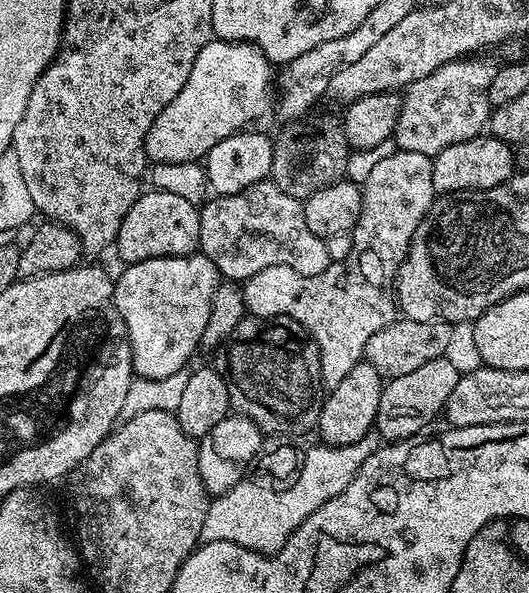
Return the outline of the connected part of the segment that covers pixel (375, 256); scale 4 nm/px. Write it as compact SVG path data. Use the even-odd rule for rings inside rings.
M402 149L380 160L361 185L361 210L351 234L353 250L342 261L334 260L327 271L319 275L301 275L287 266L267 267L265 271L251 275L243 282L246 310L252 316L254 313L257 317L290 317L298 321L321 348L320 380L322 377L329 387L339 384L364 358L367 339L371 339L375 331L383 331L383 327L398 320L399 306L395 300L397 272L419 223L433 206L434 200L433 158Z

